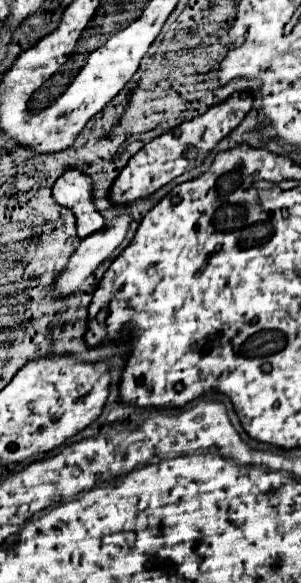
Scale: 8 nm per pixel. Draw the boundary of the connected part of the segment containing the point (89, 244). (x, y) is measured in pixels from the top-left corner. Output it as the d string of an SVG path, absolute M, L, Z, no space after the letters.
M115 216L111 220L111 226L105 224L101 230L81 240L79 248L73 252L67 264L67 270L57 278L55 288L61 294L71 294L77 286L81 286L81 282L89 278L97 266L107 260L111 252L123 242L131 220L131 216Z

